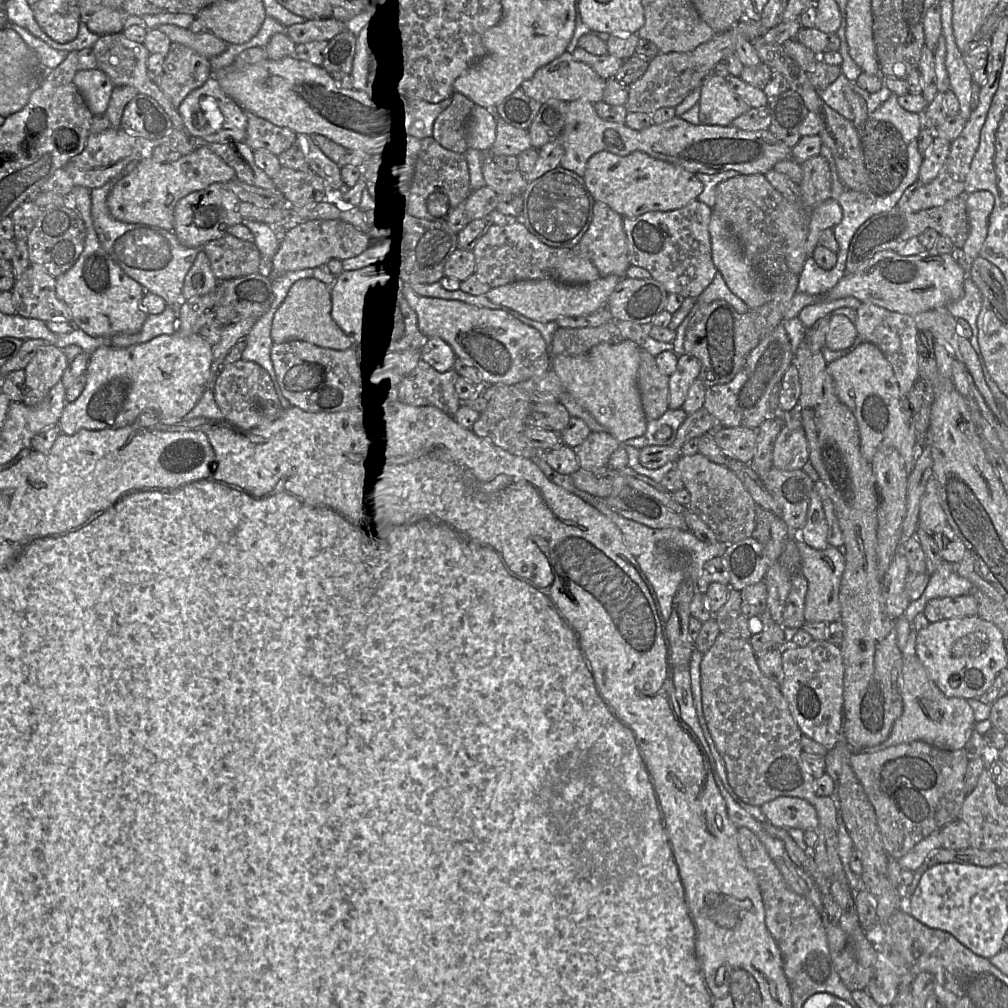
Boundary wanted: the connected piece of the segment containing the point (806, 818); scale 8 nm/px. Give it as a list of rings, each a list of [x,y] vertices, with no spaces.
[[[780,796],[760,806],[768,822],[783,829],[817,830],[819,819],[812,804],[802,798]]]

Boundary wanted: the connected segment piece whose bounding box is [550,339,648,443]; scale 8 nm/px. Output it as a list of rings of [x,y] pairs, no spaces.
[[[626,339],[617,344],[600,343],[582,355],[557,355],[551,360],[550,369],[560,379],[564,391],[620,443],[642,436],[647,428],[637,385],[640,349],[635,342]]]

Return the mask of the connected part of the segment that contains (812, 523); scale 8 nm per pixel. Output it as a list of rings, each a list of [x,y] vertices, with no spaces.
[[[814,487],[810,496],[810,503],[806,516],[806,523],[802,529],[794,533],[796,541],[803,541],[816,550],[829,547],[827,542],[828,524],[821,499]]]

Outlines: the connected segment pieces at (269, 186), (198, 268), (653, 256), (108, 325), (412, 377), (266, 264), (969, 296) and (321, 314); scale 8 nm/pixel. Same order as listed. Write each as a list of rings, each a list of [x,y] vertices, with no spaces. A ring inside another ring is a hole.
[[[195,138],[196,146],[205,146],[218,155],[235,172],[235,179],[266,190],[275,190],[271,178],[259,169],[253,160],[252,149],[243,141],[226,139],[208,142]]]
[[[200,249],[188,265],[182,280],[181,300],[205,295],[212,291],[218,283],[213,275],[205,253]]]
[[[695,199],[676,210],[652,211],[635,218],[623,218],[631,266],[646,269],[668,293],[697,298],[711,284],[718,271],[712,260],[711,214],[712,208]]]
[[[75,186],[70,202],[81,216],[86,229],[84,249],[75,264],[57,277],[56,295],[70,309],[72,324],[92,337],[111,337],[116,334],[138,333],[148,313],[141,306],[143,287],[130,278],[105,253],[98,240],[91,216],[90,189]]]
[[[420,365],[402,378],[399,403],[407,406],[435,406],[453,417],[463,404],[455,391],[459,375],[454,369],[438,372]]]
[[[244,219],[242,224],[253,235],[253,243],[260,253],[259,273],[269,277],[272,272],[272,257],[276,252],[275,229],[265,223]]]
[[[968,276],[964,282],[963,296],[946,307],[954,318],[963,318],[969,323],[972,329],[972,336],[969,341],[979,356],[982,356],[982,354],[978,344],[977,317],[981,311],[982,303],[983,298],[980,290],[972,281],[971,277]]]
[[[309,277],[294,279],[274,312],[270,327],[270,338],[274,343],[294,339],[325,348],[346,350],[351,340],[333,322],[330,310],[329,286]]]

